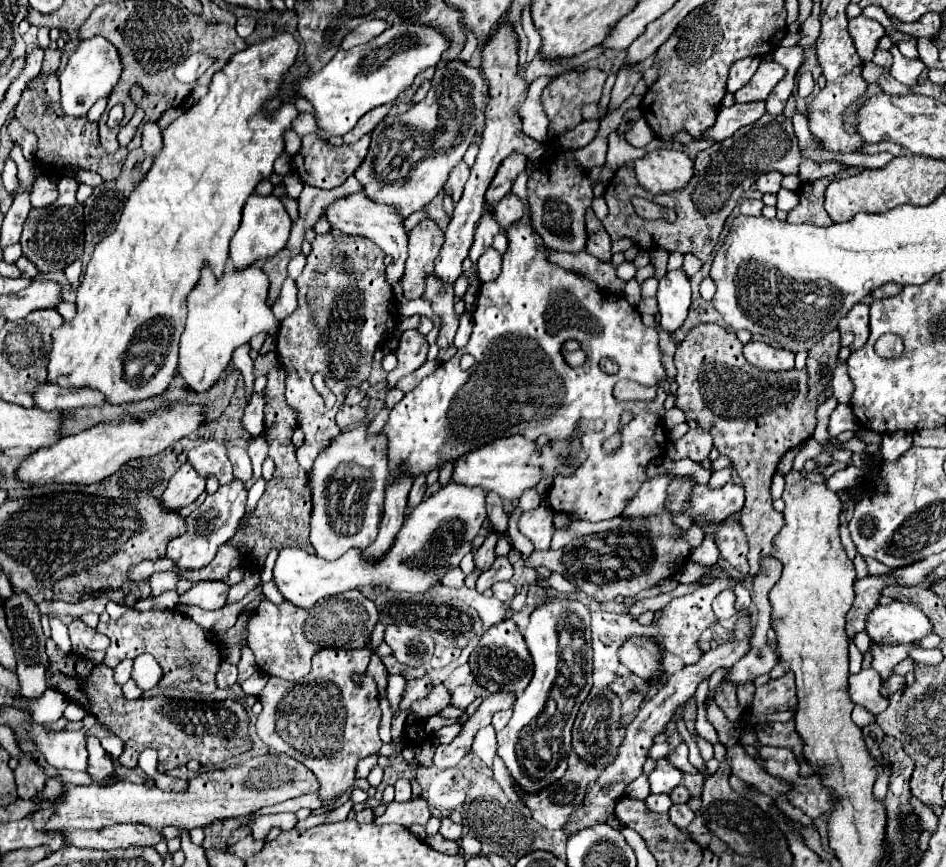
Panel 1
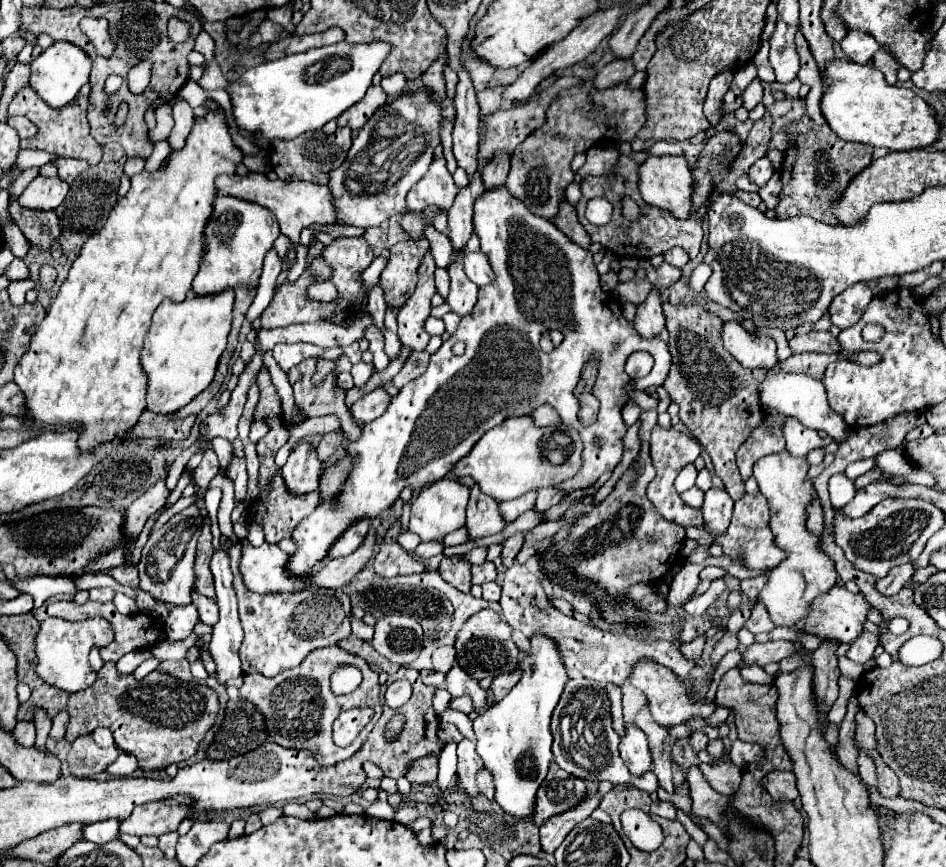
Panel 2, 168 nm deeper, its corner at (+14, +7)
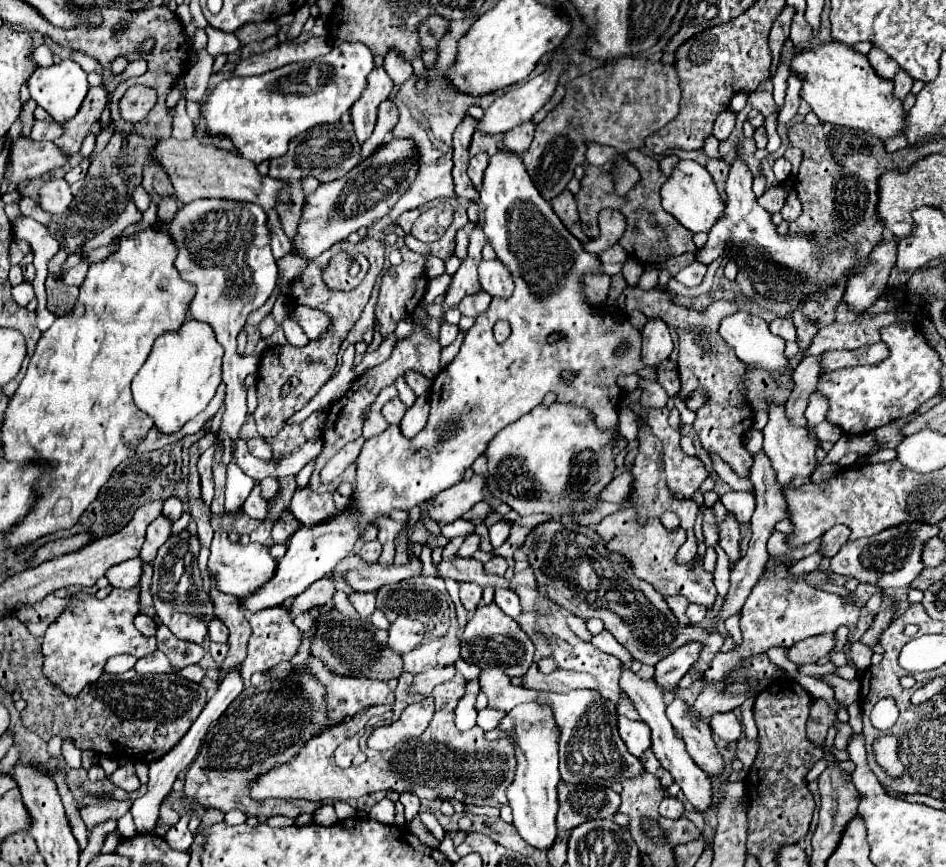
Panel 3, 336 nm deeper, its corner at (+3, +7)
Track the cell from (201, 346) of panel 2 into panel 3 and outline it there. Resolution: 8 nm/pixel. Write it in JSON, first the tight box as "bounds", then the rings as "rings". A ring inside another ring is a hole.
{"bounds":[131,319,223,433],"rings":[[[195,319],[185,321],[175,333],[163,333],[155,341],[153,351],[131,385],[135,405],[153,417],[159,431],[173,433],[181,429],[213,399],[221,383],[221,359],[223,347],[215,339],[211,325]]]}

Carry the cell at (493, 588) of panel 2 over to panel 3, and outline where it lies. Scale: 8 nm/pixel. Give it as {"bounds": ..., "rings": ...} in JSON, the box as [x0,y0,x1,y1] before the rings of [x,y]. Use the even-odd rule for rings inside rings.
{"bounds":[495,587,521,617],"rings":[[[497,587],[495,589],[495,605],[501,607],[511,617],[517,617],[521,613],[521,603],[519,603],[519,597],[513,589]]]}

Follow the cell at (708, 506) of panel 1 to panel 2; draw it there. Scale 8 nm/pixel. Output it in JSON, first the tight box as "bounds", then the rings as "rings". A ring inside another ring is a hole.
{"bounds":[702,487,734,535],"rings":[[[714,487],[708,489],[702,505],[702,517],[706,529],[722,535],[730,525],[732,505],[734,501],[732,497],[728,497],[728,493],[724,493],[724,489],[714,489]]]}

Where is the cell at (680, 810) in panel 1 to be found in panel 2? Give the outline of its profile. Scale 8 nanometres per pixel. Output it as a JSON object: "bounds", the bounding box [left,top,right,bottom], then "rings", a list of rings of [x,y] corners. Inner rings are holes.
{"bounds":[650,799,676,819],"rings":[[[660,799],[650,805],[650,813],[658,815],[658,817],[666,817],[666,819],[676,819],[676,807],[672,803],[660,801]]]}

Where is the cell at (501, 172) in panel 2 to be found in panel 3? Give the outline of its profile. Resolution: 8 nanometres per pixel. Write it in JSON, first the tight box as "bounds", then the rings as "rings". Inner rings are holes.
{"bounds":[501,121,535,155],"rings":[[[531,121],[513,127],[511,131],[505,133],[505,139],[501,143],[503,151],[509,151],[513,155],[521,155],[529,149],[531,141],[533,141],[533,133],[535,133],[535,125]]]}

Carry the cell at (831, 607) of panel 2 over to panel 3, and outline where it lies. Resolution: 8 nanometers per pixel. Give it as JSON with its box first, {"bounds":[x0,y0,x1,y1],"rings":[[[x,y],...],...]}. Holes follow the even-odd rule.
{"bounds":[693,561,861,721],"rings":[[[769,561],[765,567],[767,579],[757,583],[751,591],[751,595],[747,597],[743,609],[741,609],[741,633],[743,633],[743,643],[739,649],[733,649],[729,653],[719,653],[709,669],[705,671],[703,679],[707,681],[705,691],[697,697],[697,701],[693,703],[693,713],[701,715],[705,721],[711,719],[711,715],[715,713],[723,713],[723,711],[733,711],[735,707],[739,707],[745,697],[725,697],[723,689],[729,683],[727,675],[729,671],[745,657],[757,655],[757,653],[765,653],[769,647],[791,647],[793,643],[813,637],[813,635],[823,635],[823,633],[835,633],[841,625],[845,627],[853,627],[859,621],[859,613],[861,607],[857,607],[853,601],[847,601],[839,595],[821,591],[821,589],[813,589],[809,585],[805,585],[801,581],[801,577],[787,577],[787,567]]]}

